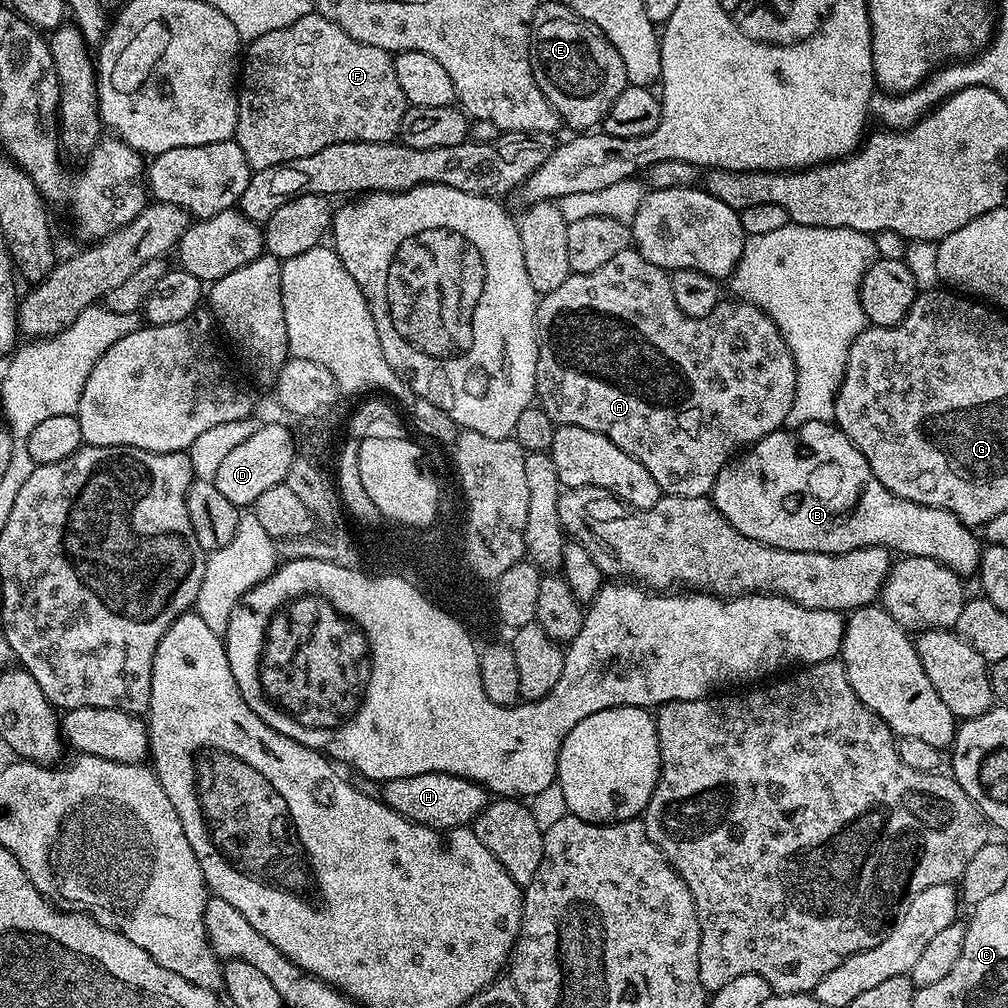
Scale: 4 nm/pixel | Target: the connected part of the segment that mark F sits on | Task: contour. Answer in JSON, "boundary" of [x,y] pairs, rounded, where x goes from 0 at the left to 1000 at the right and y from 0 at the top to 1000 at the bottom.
{"boundary":[[[307,14],[296,18],[288,27],[280,30],[268,30],[268,34],[260,34],[245,45],[240,56],[240,70],[236,75],[236,121],[234,122],[234,143],[240,145],[240,153],[244,153],[244,161],[251,169],[264,169],[264,165],[276,165],[276,161],[288,161],[292,157],[304,157],[304,153],[315,153],[315,149],[323,149],[323,145],[331,145],[335,141],[389,141],[396,136],[397,122],[403,110],[403,100],[399,93],[399,85],[395,85],[395,73],[391,73],[393,61],[390,53],[379,50],[375,46],[367,46],[347,38],[339,26],[327,22],[322,16]]]}

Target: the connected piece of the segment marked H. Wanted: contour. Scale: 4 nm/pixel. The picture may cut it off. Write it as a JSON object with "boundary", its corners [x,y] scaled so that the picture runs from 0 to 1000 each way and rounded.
{"boundary":[[[441,766],[411,768],[407,772],[382,774],[379,786],[380,782],[379,793],[383,800],[387,800],[387,804],[399,808],[411,817],[434,823],[467,818],[472,809],[486,796],[485,787],[477,778]]]}

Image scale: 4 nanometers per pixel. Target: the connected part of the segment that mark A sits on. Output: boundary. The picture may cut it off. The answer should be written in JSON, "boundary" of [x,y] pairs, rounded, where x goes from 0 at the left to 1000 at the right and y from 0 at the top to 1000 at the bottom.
{"boundary":[[[630,245],[617,248],[617,252],[609,252],[605,260],[599,261],[594,268],[585,272],[563,274],[558,284],[539,291],[532,304],[532,397],[535,404],[546,411],[549,421],[553,423],[577,423],[577,427],[589,427],[605,435],[605,438],[609,438],[613,446],[625,450],[625,454],[637,458],[637,462],[645,466],[645,474],[653,478],[658,491],[677,494],[702,492],[719,460],[735,446],[750,440],[765,429],[775,428],[782,421],[784,403],[788,403],[790,364],[784,351],[784,343],[780,343],[772,323],[762,314],[761,310],[741,298],[726,297],[719,297],[707,310],[700,312],[700,315],[679,313],[677,308],[673,308],[673,300],[669,300],[666,273],[660,267],[649,264],[649,260],[641,260],[641,256],[637,256]]]}

